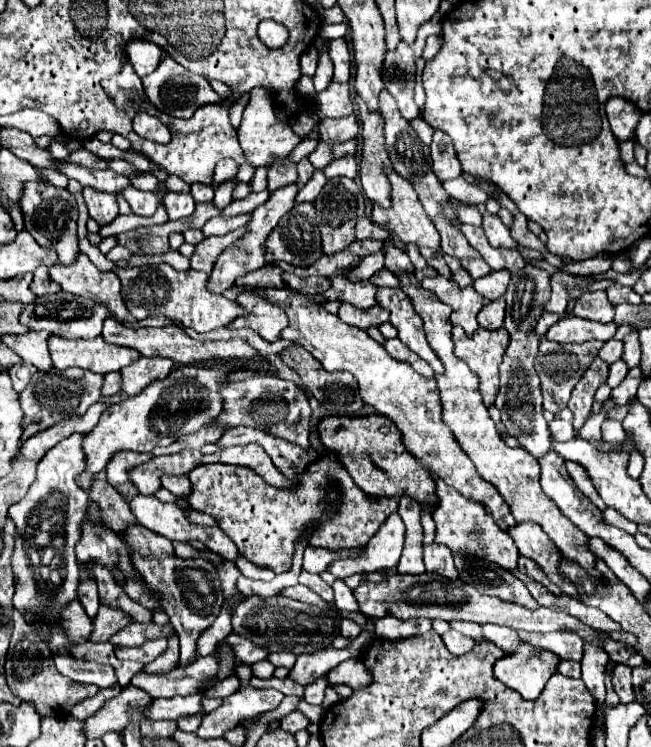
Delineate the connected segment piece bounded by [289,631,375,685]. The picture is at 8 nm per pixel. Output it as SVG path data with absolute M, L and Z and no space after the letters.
M363 631L357 639L351 641L351 645L343 651L327 647L327 649L319 649L315 653L303 653L297 657L297 663L293 665L293 669L289 671L289 677L301 685L307 685L319 677L323 677L327 671L331 671L335 665L347 661L347 659L355 659L361 655L361 649L365 647L365 643L371 643L375 639L373 633Z

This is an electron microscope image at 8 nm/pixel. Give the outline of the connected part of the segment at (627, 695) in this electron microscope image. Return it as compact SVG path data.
M617 665L613 671L613 687L621 699L621 703L635 701L633 683L631 683L631 667L629 665Z

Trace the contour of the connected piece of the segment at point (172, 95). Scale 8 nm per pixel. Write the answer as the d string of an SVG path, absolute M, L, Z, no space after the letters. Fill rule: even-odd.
M163 53L161 65L153 73L143 77L143 87L145 87L147 99L159 111L163 111L163 113L167 113L171 117L179 117L179 119L189 119L195 113L195 109L199 109L199 105L219 103L221 101L221 97L211 89L211 85L209 85L209 81L205 77L187 71L183 65L179 65L175 59L171 59L167 53Z

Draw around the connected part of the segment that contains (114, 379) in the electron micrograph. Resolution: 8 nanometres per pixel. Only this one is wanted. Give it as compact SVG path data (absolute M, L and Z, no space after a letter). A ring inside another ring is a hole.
M107 373L107 375L103 377L101 397L111 397L111 395L117 395L117 393L119 393L119 383L121 383L119 373Z

